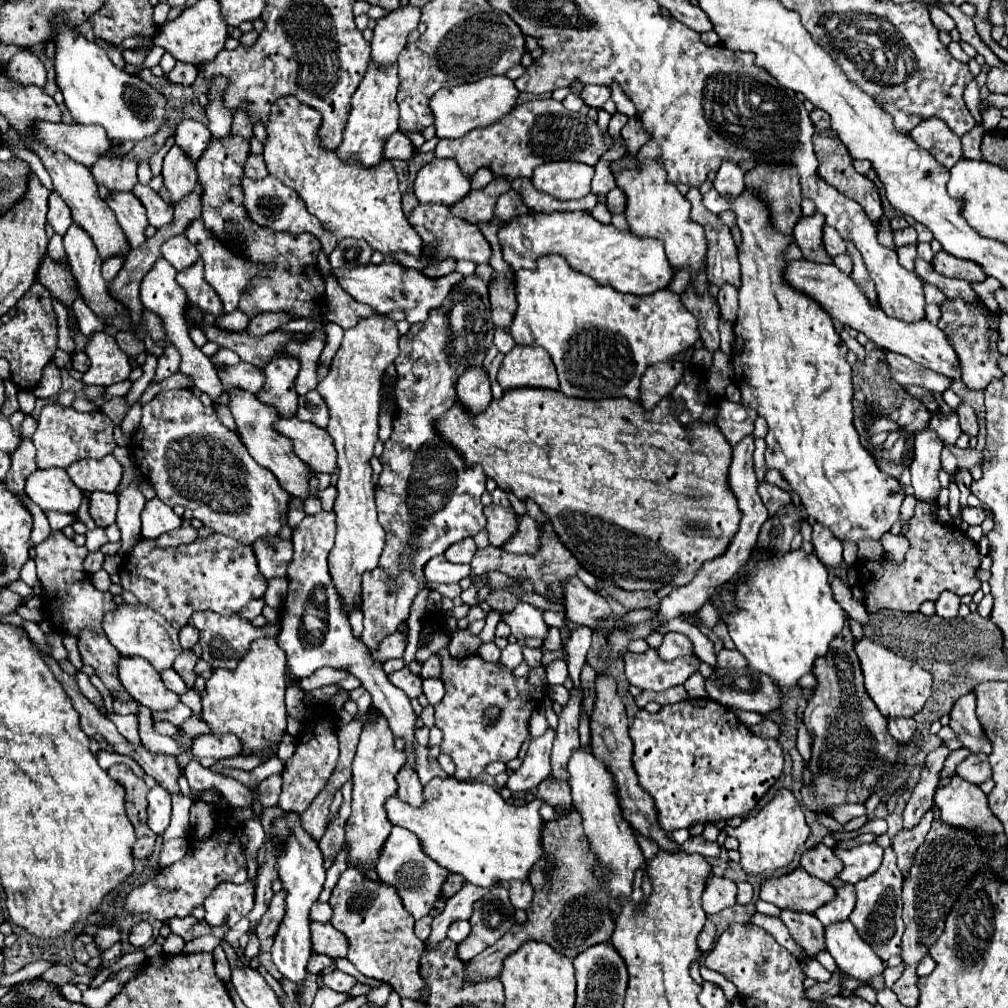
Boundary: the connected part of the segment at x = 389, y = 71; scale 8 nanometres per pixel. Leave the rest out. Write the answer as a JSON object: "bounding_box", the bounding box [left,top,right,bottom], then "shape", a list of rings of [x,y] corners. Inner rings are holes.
{"bounding_box":[338,62,400,166],"shape":[[[370,62],[364,74],[364,80],[360,82],[358,90],[352,96],[352,112],[344,128],[344,140],[338,146],[338,154],[342,158],[356,156],[364,166],[376,166],[384,158],[382,156],[384,138],[388,138],[398,130],[400,116],[398,116],[398,104],[396,104],[396,90],[398,90],[396,64],[386,66],[386,70],[382,70],[380,66],[374,66],[374,62]]]}

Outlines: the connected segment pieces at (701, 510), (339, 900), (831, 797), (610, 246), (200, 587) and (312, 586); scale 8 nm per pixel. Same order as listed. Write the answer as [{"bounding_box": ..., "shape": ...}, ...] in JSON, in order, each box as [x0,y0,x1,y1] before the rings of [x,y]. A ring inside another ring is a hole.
[{"bounding_box":[434,388,742,592],"shape":[[[514,388],[514,390],[506,390],[500,400],[492,400],[490,406],[488,406],[482,414],[476,414],[476,418],[470,418],[470,416],[466,414],[466,408],[464,408],[460,402],[456,402],[454,408],[450,408],[446,414],[442,414],[442,418],[436,418],[434,428],[436,428],[436,434],[438,434],[446,444],[450,444],[450,446],[454,446],[454,450],[458,450],[458,454],[464,458],[464,462],[466,462],[468,466],[480,464],[480,466],[484,468],[486,476],[490,476],[490,478],[496,480],[498,488],[502,488],[502,490],[506,490],[506,492],[514,492],[520,500],[528,500],[528,498],[534,500],[534,502],[540,506],[540,510],[550,518],[550,522],[552,522],[552,526],[554,526],[554,532],[558,534],[558,538],[562,538],[562,544],[578,558],[578,562],[582,564],[582,568],[586,568],[590,574],[594,574],[594,576],[598,576],[598,578],[604,578],[604,580],[610,580],[610,582],[614,582],[616,586],[620,586],[620,588],[624,588],[624,590],[632,590],[632,592],[634,592],[634,590],[652,590],[652,592],[658,592],[658,590],[664,588],[664,586],[686,586],[686,584],[696,576],[698,568],[700,568],[706,560],[712,560],[712,558],[718,558],[720,554],[724,554],[726,546],[730,544],[730,538],[734,538],[734,534],[738,532],[738,522],[740,522],[740,518],[742,518],[742,512],[738,510],[738,502],[736,502],[736,498],[734,498],[734,494],[732,494],[732,490],[730,490],[730,486],[728,486],[728,466],[730,466],[730,460],[732,460],[732,446],[726,442],[724,434],[722,434],[720,428],[714,426],[714,424],[692,422],[692,424],[688,424],[688,426],[682,426],[682,424],[678,422],[678,414],[680,414],[682,410],[684,410],[682,404],[678,404],[678,402],[674,402],[674,400],[668,400],[668,398],[662,400],[662,402],[658,402],[652,410],[644,410],[638,402],[632,402],[632,400],[626,400],[626,398],[586,400],[586,398],[570,398],[570,396],[562,394],[560,390],[546,390],[546,388]],[[688,522],[700,522],[700,524],[704,524],[706,530],[690,530]]]},{"bounding_box":[330,868,430,1002],"shape":[[[346,868],[340,874],[340,878],[332,890],[330,906],[334,910],[330,924],[336,930],[340,930],[342,934],[346,934],[346,938],[348,938],[348,956],[346,958],[358,968],[358,972],[362,972],[368,978],[388,982],[400,994],[400,998],[410,998],[410,1000],[422,998],[422,1002],[426,1002],[426,998],[430,996],[430,990],[418,976],[418,960],[424,952],[424,942],[420,938],[416,938],[414,920],[404,910],[402,900],[398,898],[396,890],[392,886],[386,886],[386,882],[362,878],[362,874],[358,874],[358,868]]]},{"bounding_box":[802,626,898,812],"shape":[[[846,626],[846,630],[830,642],[830,654],[814,662],[816,688],[804,710],[804,724],[814,738],[812,758],[806,764],[814,774],[814,786],[802,788],[802,800],[814,812],[832,804],[864,804],[876,778],[884,776],[898,754],[898,742],[888,734],[886,718],[864,690],[860,660],[852,646],[854,636]]]},{"bounding_box":[498,212,674,296],"shape":[[[588,212],[524,214],[510,220],[510,224],[504,224],[498,238],[504,260],[512,270],[534,268],[540,256],[560,254],[576,272],[592,276],[602,286],[612,286],[618,292],[634,296],[664,290],[674,278],[674,268],[670,268],[664,246],[658,240],[638,238],[632,232],[620,232],[612,224],[600,224]]]},{"bounding_box":[120,534,266,630],"shape":[[[210,534],[208,538],[198,538],[190,544],[158,548],[152,540],[138,540],[138,546],[122,560],[120,568],[120,586],[126,592],[132,592],[140,604],[152,608],[154,612],[162,614],[176,630],[186,626],[192,612],[198,610],[212,610],[222,616],[238,614],[242,606],[246,606],[254,598],[262,598],[266,592],[266,578],[258,572],[258,564],[250,546],[242,546],[242,542],[222,536]]]},{"bounding_box":[278,512,414,766],"shape":[[[318,512],[314,516],[306,516],[292,532],[292,544],[294,544],[294,558],[288,566],[288,594],[284,600],[284,608],[282,608],[282,630],[278,636],[278,646],[286,652],[286,668],[290,672],[290,676],[294,676],[294,680],[302,680],[310,674],[314,674],[318,668],[328,666],[328,668],[348,668],[350,674],[354,674],[362,686],[370,692],[372,696],[372,704],[374,708],[386,716],[390,730],[394,732],[394,736],[404,738],[406,742],[406,756],[408,756],[408,764],[414,766],[414,752],[412,752],[412,744],[414,744],[414,710],[412,704],[408,700],[408,696],[390,684],[388,676],[382,670],[382,664],[374,662],[370,658],[370,652],[366,650],[366,646],[360,642],[360,638],[354,638],[350,632],[350,624],[348,624],[348,616],[342,610],[342,600],[336,592],[336,588],[330,582],[330,574],[328,574],[328,554],[334,546],[334,536],[336,536],[336,518],[334,512]],[[316,590],[324,590],[326,596],[326,630],[322,634],[322,640],[314,646],[310,646],[304,638],[304,628],[302,628],[302,616],[306,612],[306,604],[310,602],[310,598],[316,594]]]}]

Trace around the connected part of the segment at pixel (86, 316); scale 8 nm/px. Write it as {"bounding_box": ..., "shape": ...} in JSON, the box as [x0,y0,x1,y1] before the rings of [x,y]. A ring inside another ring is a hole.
{"bounding_box":[72,296,106,338],"shape":[[[80,296],[74,300],[72,308],[74,308],[74,314],[78,318],[78,328],[86,338],[90,338],[94,332],[104,332],[106,330],[104,322],[86,306],[86,302]]]}

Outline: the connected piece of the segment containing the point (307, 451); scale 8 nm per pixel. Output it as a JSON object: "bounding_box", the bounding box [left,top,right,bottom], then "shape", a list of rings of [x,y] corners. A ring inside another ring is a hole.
{"bounding_box":[274,416,336,474],"shape":[[[296,416],[290,420],[276,420],[274,430],[290,438],[296,456],[310,464],[316,472],[330,474],[336,470],[336,450],[326,430],[312,426],[310,422],[300,422]]]}

